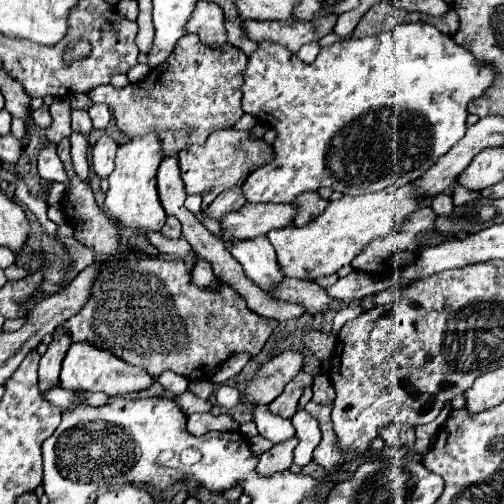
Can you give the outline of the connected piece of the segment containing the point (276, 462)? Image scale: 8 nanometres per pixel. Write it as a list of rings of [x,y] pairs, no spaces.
[[[291,438],[283,444],[275,444],[271,450],[261,454],[259,464],[257,464],[257,474],[259,476],[273,476],[277,472],[289,470],[289,466],[293,464],[295,446],[297,446],[297,438]]]

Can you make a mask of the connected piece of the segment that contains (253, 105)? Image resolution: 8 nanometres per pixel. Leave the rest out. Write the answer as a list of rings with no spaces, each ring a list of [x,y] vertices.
[[[401,24],[395,30],[387,30],[387,32],[381,32],[375,36],[337,40],[335,44],[321,48],[321,52],[313,64],[301,62],[297,58],[297,54],[289,52],[287,48],[283,48],[279,44],[259,42],[259,48],[249,56],[243,80],[245,80],[241,86],[243,110],[247,114],[253,114],[263,124],[273,122],[273,128],[277,132],[277,138],[273,142],[275,160],[261,166],[255,172],[251,172],[243,184],[243,192],[245,192],[247,202],[257,204],[257,202],[271,202],[271,200],[291,202],[301,192],[311,192],[311,190],[317,190],[321,186],[329,186],[331,190],[337,190],[341,194],[359,196],[359,194],[367,194],[367,192],[379,192],[387,186],[405,186],[405,184],[417,180],[419,176],[423,176],[423,172],[427,172],[437,162],[437,158],[441,158],[445,152],[449,152],[451,146],[463,138],[465,120],[467,120],[467,104],[471,100],[483,96],[483,92],[491,86],[493,70],[487,66],[483,68],[483,64],[479,64],[479,60],[475,60],[475,56],[471,56],[471,52],[467,48],[459,46],[451,36],[441,34],[435,26],[431,26],[431,24]]]

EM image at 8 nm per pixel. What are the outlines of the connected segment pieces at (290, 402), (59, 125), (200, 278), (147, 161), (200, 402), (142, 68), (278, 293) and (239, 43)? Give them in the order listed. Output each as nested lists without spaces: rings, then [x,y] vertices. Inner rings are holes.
[[[299,372],[283,390],[283,394],[279,394],[271,404],[269,404],[269,410],[281,418],[291,418],[297,410],[297,402],[303,394],[303,388],[307,384],[313,382],[313,376],[311,374],[305,374],[305,372]]]
[[[55,98],[53,104],[49,106],[51,110],[51,126],[45,130],[47,132],[47,140],[57,144],[59,138],[65,138],[71,134],[71,106],[67,98]]]
[[[199,258],[193,268],[193,282],[201,288],[209,288],[209,286],[215,286],[219,282],[219,278],[211,272],[211,266]]]
[[[157,134],[135,136],[127,144],[119,146],[115,158],[115,170],[109,176],[109,192],[105,196],[105,206],[107,212],[113,216],[113,220],[139,232],[163,228],[167,214],[159,202],[157,178],[155,178],[161,160],[163,160],[163,148]]]
[[[185,392],[181,396],[175,396],[175,402],[179,404],[185,414],[211,412],[213,404],[209,400],[201,399],[191,392]]]
[[[137,64],[127,73],[127,77],[130,83],[140,82],[149,74],[151,68],[147,64]]]
[[[283,278],[279,288],[273,292],[275,298],[285,302],[299,302],[307,308],[309,314],[323,312],[325,308],[333,306],[335,300],[331,300],[325,292],[325,288],[317,286],[309,280],[295,280],[295,278]]]
[[[225,18],[225,30],[227,30],[227,34],[229,34],[229,42],[231,42],[233,46],[237,46],[239,50],[243,50],[247,56],[255,50],[257,44],[245,36],[245,30],[243,30],[241,24],[231,22],[231,20]]]

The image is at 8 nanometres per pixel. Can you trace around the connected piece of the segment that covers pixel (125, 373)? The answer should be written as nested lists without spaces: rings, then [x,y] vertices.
[[[71,344],[61,368],[61,388],[81,392],[105,392],[111,398],[147,390],[153,382],[155,380],[147,372],[143,372],[143,368],[123,364],[123,360],[119,360],[117,356],[111,356],[109,352],[99,352],[99,348],[91,348],[91,344]]]

